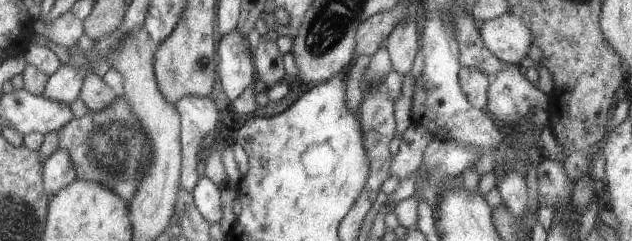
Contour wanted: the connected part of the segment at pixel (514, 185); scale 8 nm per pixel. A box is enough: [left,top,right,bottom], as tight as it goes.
[496,170,528,220]

